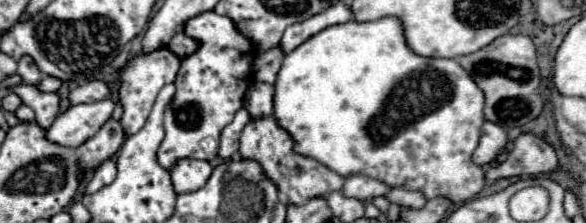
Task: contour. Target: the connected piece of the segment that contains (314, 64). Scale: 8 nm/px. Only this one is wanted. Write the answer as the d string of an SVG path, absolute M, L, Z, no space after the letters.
M384 17L378 21L370 21L370 23L348 21L348 23L326 27L320 33L312 35L302 45L298 45L288 55L284 55L282 67L280 67L280 71L276 75L276 83L274 83L274 117L276 117L278 125L290 133L290 137L294 141L294 151L298 155L312 157L342 177L368 175L368 177L374 177L374 179L388 183L390 187L420 189L420 191L424 191L424 195L428 199L444 195L450 201L454 201L456 205L472 199L484 187L484 171L480 165L472 163L472 153L478 145L480 127L484 123L484 95L482 95L482 91L470 79L470 75L466 75L466 71L462 71L462 67L454 59L432 59L432 57L420 57L420 55L412 53L404 41L402 23L396 17Z

